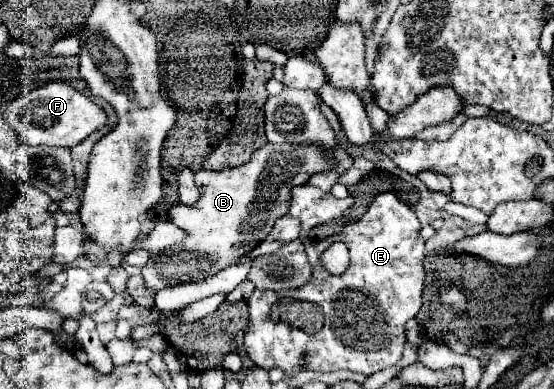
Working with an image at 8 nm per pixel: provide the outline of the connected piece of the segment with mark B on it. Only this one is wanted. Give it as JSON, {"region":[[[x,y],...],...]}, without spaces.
{"region":[[[320,104],[322,113],[326,115],[330,127],[334,129],[338,145],[326,153],[322,145],[264,145],[256,149],[252,161],[240,167],[230,167],[222,171],[200,171],[196,175],[196,185],[202,193],[200,201],[194,207],[176,205],[170,211],[170,219],[188,233],[188,239],[182,245],[168,249],[164,255],[154,257],[142,271],[142,277],[152,291],[160,291],[168,285],[188,283],[202,279],[206,275],[214,275],[220,269],[226,269],[240,255],[254,249],[266,233],[274,227],[274,221],[288,213],[292,201],[292,187],[304,185],[312,173],[322,173],[336,167],[336,151],[344,149],[352,159],[356,157],[352,151],[356,145],[346,141],[342,133],[342,123],[338,115],[328,105]]]}

